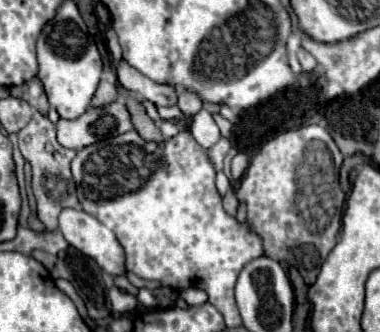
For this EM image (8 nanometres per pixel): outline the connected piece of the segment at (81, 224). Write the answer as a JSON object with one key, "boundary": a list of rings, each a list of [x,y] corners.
{"boundary":[[[65,208],[59,214],[59,230],[73,248],[93,258],[107,274],[125,274],[125,252],[121,244],[117,242],[115,234],[95,216],[83,210]]]}

